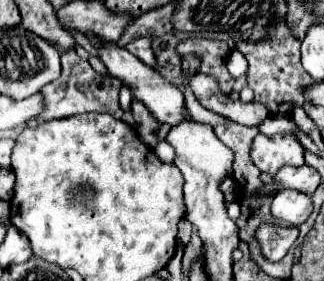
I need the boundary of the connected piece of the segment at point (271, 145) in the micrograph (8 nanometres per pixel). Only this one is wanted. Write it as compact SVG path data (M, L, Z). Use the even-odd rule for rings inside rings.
M258 133L252 143L250 157L254 165L270 175L276 175L280 167L304 165L304 147L298 143L294 135L274 135L266 137Z

